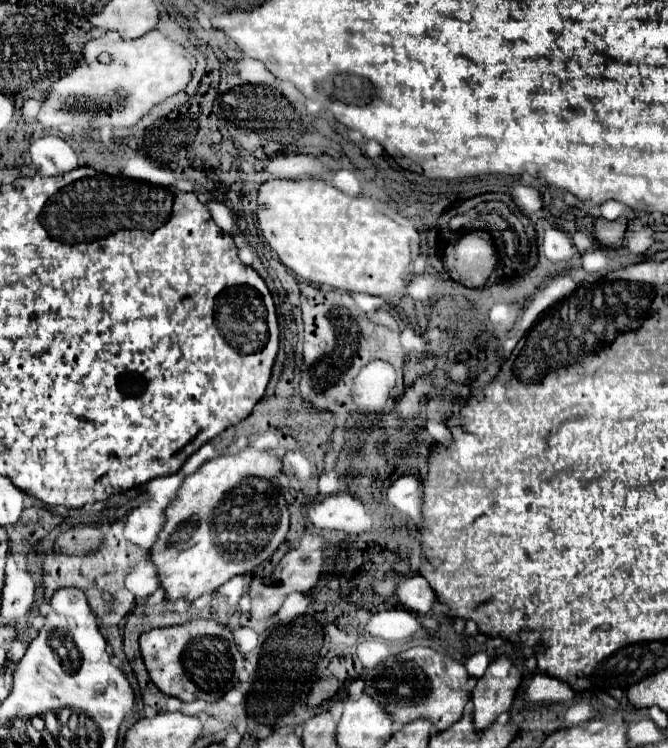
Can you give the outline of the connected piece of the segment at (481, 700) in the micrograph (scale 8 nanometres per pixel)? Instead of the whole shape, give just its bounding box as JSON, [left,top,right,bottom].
[470,656,520,730]

